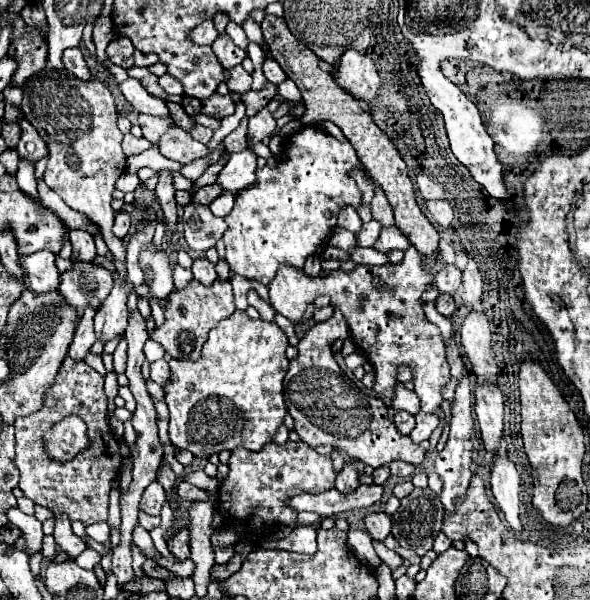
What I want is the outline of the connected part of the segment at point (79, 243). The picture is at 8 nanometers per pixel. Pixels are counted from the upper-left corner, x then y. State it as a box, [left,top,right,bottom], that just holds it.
[70,230,96,262]

